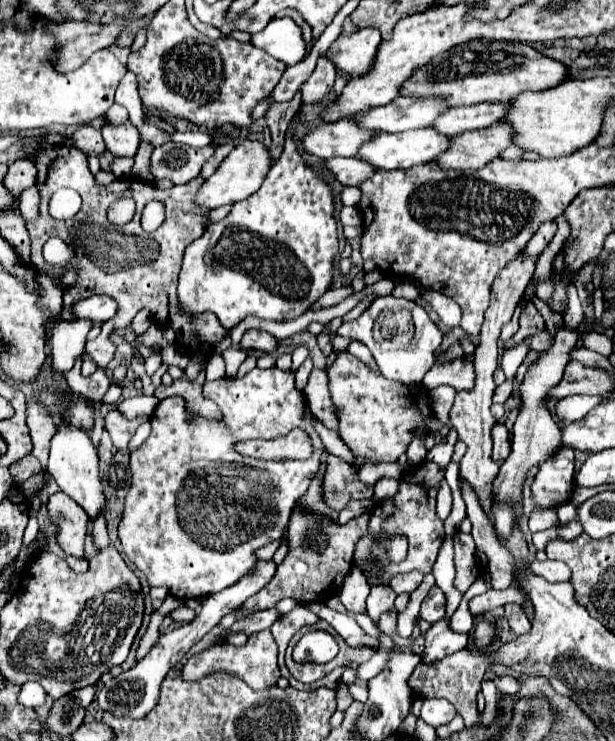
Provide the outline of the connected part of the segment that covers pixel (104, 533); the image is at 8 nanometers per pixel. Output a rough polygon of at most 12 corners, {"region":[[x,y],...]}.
{"region":[[104,518],[92,522],[94,542],[98,550],[108,546],[108,530]]}

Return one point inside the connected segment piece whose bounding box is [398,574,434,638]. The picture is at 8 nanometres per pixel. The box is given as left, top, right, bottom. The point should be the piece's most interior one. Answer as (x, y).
(406, 619)

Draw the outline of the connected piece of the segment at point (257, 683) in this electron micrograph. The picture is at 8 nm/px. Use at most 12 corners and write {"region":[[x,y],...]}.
{"region":[[272,632],[244,646],[208,646],[190,656],[182,678],[238,674],[266,690],[280,678]]}

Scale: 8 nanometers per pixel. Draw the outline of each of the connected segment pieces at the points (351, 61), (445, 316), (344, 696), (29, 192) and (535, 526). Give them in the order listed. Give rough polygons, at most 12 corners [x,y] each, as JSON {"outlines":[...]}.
{"outlines":[[[374,28],[340,34],[326,58],[346,74],[364,74],[378,50]],[[428,292],[426,300],[446,328],[460,324],[460,306],[450,296]],[[344,683],[336,689],[337,710],[345,712],[353,697]],[[36,185],[26,188],[18,202],[22,216],[38,216]],[[536,508],[528,521],[532,533],[560,522],[555,509]]]}

